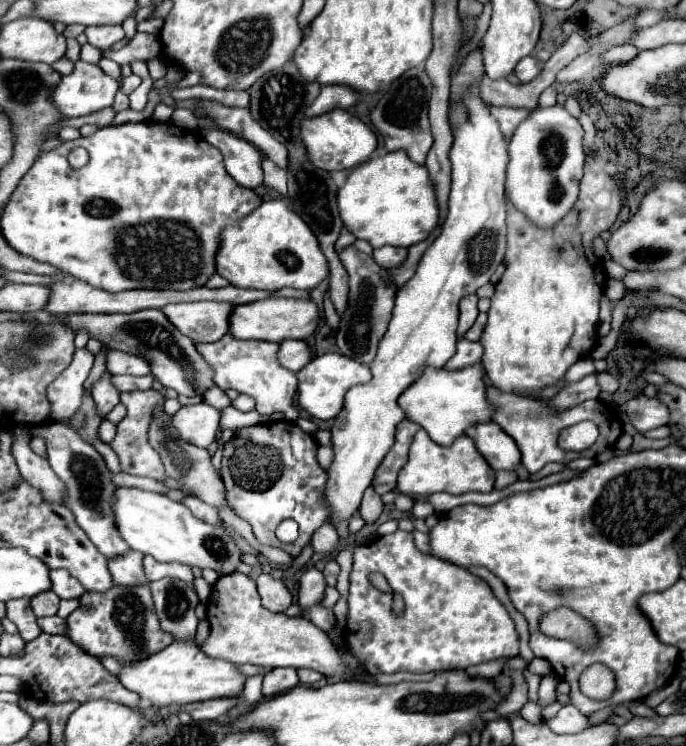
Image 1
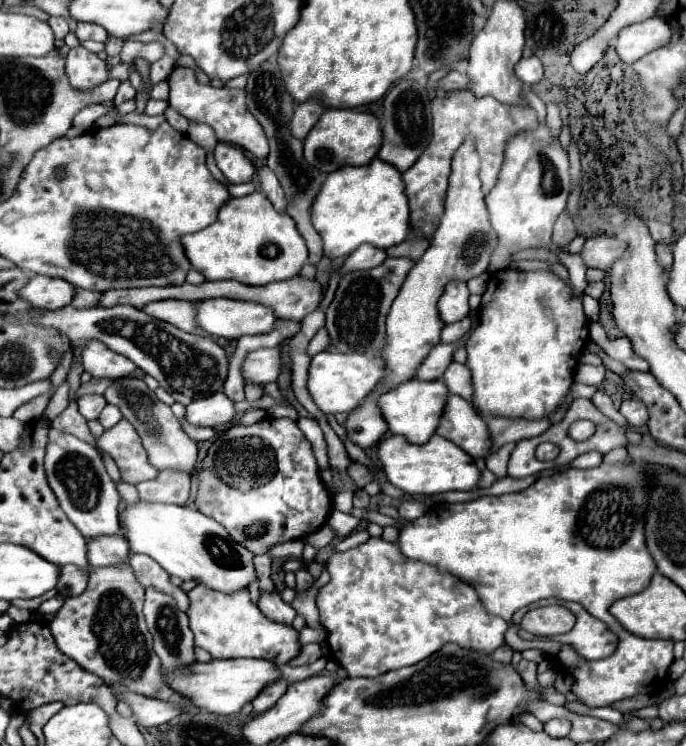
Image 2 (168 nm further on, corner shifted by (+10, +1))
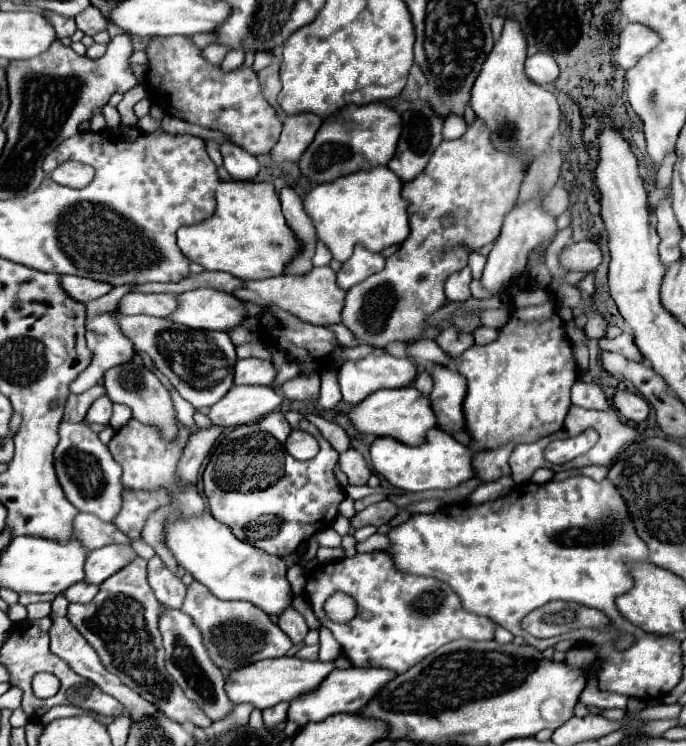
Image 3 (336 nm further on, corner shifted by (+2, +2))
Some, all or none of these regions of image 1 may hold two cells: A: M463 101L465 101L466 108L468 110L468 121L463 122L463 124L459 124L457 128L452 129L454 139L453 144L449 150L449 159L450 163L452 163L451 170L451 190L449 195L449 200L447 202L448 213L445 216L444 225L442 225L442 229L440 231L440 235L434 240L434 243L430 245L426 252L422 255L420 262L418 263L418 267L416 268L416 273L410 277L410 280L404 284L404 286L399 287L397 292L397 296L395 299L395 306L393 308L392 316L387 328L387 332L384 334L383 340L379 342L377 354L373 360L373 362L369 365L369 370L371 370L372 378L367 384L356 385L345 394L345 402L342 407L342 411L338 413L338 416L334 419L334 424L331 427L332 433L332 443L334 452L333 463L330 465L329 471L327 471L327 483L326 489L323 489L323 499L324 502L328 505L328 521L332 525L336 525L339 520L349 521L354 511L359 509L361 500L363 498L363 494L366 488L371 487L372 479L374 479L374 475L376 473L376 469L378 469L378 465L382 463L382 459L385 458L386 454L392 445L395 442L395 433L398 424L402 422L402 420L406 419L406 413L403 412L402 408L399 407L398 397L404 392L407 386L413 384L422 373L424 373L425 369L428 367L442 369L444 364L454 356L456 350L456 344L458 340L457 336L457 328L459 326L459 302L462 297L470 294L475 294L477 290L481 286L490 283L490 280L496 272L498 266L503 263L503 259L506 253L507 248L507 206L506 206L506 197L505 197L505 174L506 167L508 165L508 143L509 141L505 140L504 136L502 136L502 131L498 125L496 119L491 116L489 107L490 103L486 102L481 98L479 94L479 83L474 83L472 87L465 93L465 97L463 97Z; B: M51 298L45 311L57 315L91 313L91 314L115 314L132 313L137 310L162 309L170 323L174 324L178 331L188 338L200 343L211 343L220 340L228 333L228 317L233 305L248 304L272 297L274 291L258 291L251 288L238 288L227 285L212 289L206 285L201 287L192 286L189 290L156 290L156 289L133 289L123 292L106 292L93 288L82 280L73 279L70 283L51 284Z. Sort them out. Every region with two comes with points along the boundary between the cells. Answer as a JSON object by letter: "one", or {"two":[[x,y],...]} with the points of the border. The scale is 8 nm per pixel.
{"A":"one","B":{"two":[[232,305],[225,301],[200,300],[172,302],[161,308]]}}

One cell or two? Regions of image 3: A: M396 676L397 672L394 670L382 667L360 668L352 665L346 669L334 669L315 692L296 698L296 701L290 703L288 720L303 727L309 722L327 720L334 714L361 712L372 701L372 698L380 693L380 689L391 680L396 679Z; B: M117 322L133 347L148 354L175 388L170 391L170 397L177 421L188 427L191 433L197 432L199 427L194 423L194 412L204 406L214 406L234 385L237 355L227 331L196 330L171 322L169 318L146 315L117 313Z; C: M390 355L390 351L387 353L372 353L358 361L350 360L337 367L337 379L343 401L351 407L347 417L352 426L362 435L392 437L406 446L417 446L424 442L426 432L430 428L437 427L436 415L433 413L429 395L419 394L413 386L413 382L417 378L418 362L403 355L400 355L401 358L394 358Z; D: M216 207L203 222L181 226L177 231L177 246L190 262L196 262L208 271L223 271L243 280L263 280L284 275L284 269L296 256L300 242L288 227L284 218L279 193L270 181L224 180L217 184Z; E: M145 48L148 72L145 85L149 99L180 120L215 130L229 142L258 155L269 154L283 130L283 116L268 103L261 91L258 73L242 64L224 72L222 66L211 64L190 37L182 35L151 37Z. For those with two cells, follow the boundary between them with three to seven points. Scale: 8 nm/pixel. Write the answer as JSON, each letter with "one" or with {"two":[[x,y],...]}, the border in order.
{"A":"one","B":{"two":[[175,388],[185,399],[195,410]]},"C":{"two":[[412,385],[377,389],[372,391],[362,401],[350,406]]},"D":"one","E":"one"}

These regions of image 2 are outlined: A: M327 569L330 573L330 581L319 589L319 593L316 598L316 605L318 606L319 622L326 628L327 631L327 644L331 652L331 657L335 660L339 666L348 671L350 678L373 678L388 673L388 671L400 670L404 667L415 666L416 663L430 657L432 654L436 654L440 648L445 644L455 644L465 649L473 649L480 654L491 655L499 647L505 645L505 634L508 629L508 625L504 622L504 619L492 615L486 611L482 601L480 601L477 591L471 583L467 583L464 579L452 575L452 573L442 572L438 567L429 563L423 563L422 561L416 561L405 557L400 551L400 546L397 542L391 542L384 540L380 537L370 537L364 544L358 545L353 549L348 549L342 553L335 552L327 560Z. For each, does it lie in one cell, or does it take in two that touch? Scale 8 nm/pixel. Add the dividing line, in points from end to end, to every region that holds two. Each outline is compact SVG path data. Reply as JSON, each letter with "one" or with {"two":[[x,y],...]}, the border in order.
{"A":"one"}

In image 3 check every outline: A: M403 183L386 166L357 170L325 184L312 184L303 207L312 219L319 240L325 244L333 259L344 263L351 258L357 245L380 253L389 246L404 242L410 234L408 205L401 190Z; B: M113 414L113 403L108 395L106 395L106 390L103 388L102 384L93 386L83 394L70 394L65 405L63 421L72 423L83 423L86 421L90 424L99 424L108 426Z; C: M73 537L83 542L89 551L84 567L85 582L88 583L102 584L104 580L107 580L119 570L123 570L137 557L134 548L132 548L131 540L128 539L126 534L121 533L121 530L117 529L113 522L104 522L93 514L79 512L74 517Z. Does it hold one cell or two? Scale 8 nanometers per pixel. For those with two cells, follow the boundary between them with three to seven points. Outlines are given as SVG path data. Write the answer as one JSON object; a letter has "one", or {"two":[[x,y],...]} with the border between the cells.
{"A":"one","B":{"two":[[105,395],[100,396],[87,409],[84,417],[85,420]]},"C":{"two":[[130,543],[113,542],[89,551]]}}

